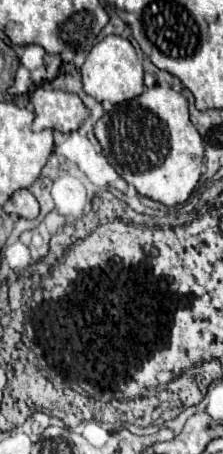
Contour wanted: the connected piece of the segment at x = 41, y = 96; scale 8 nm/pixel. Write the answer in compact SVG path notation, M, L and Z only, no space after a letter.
M36 89L32 95L34 105L34 131L42 129L56 129L62 133L76 131L84 119L90 115L88 107L76 93L66 91L50 91L50 89Z

